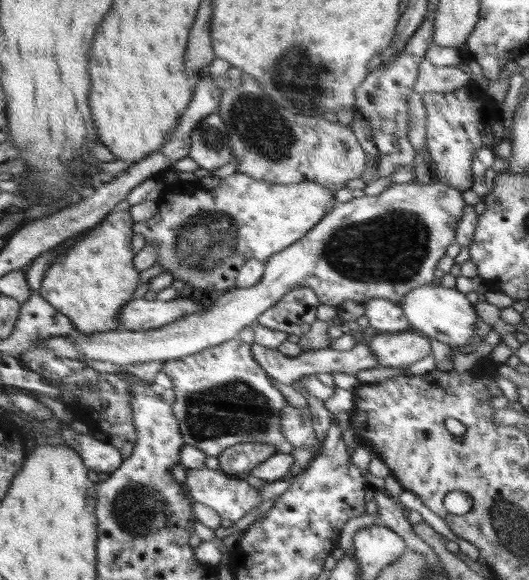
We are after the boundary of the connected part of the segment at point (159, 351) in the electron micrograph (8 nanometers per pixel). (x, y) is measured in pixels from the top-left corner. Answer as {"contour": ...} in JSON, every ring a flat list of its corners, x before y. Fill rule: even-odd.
{"contour":[[414,181,390,185,387,190,377,196,364,195,349,202,336,202,304,238,300,238,292,246,288,246,282,252,266,260,264,276,256,286,232,288,204,309,180,317,162,328,147,331,118,328,98,331,90,335,78,332,72,335,40,338,36,341,36,346,32,344,32,348,48,348,60,358,80,361,90,358,90,360,104,360,124,366,132,363,152,362,152,360,167,361,185,357,238,337,241,330,253,325,258,316,274,306,286,292,301,286,314,290,320,303,335,307,352,299,366,304,366,301,372,297,386,298,394,303,402,304,402,299,410,290,437,281,434,270,438,266,438,260,447,255,447,248,455,242,456,226,466,206,462,199,463,193,464,191,452,189,439,181,433,184,421,184]]}

